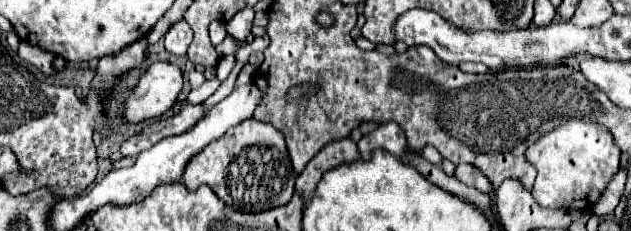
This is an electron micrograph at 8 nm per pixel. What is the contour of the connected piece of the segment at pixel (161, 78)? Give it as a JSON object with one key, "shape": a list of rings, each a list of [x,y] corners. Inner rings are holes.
{"shape":[[[152,63],[142,75],[136,91],[124,107],[124,117],[132,123],[154,119],[166,113],[182,89],[182,71],[172,63]]]}

